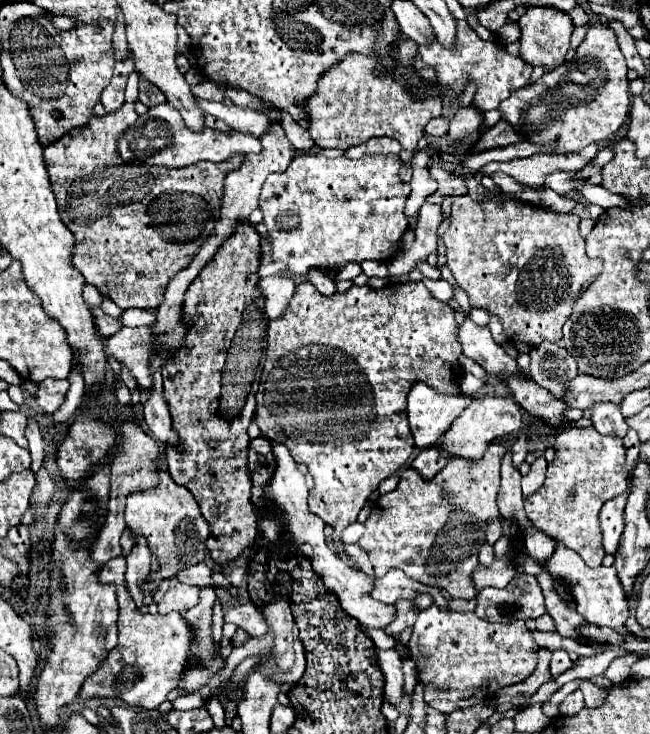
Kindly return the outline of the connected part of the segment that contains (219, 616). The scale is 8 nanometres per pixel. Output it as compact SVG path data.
M216 599L215 605L213 607L213 641L219 648L219 644L222 640L222 628L224 625L224 617L222 605L218 599Z

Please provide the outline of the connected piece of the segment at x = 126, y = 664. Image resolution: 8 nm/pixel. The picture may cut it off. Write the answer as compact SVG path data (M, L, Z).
M115 557L103 565L99 579L103 583L115 583L119 597L119 643L101 663L91 679L85 681L79 697L117 697L129 707L157 709L166 696L179 685L179 679L189 667L189 645L191 629L187 627L181 613L169 615L143 615L131 595L125 589L125 557Z

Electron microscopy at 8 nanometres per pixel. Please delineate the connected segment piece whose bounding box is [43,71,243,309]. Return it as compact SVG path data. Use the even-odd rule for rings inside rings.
M134 71L127 80L125 107L105 115L103 119L93 117L87 127L69 131L57 143L49 145L43 157L51 181L51 191L55 193L57 199L59 215L67 225L67 229L75 235L75 255L73 255L75 269L87 279L89 285L97 287L97 291L103 297L109 297L121 309L129 309L129 307L157 309L165 299L165 289L171 277L191 263L203 241L211 235L215 221L219 217L223 179L229 171L241 165L243 155L233 155L223 163L201 161L183 169L123 163L117 153L117 139L125 133L129 123L135 123L139 117L135 113L135 103L139 100L138 94L139 75ZM161 195L167 195L171 199L175 197L175 201L171 201L171 209L177 211L177 215L173 213L177 221L171 221L173 217L167 217L167 213L159 221L153 221L157 217L151 217L151 203Z

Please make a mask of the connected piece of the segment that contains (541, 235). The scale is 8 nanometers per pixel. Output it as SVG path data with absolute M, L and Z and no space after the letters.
M497 193L483 201L473 201L469 195L455 197L443 245L447 267L457 285L469 295L471 307L491 311L499 317L509 341L521 341L531 347L561 339L561 327L569 319L573 303L603 267L601 259L587 257L585 239L579 235L579 217L575 213L555 213L545 207L517 201L505 193Z

